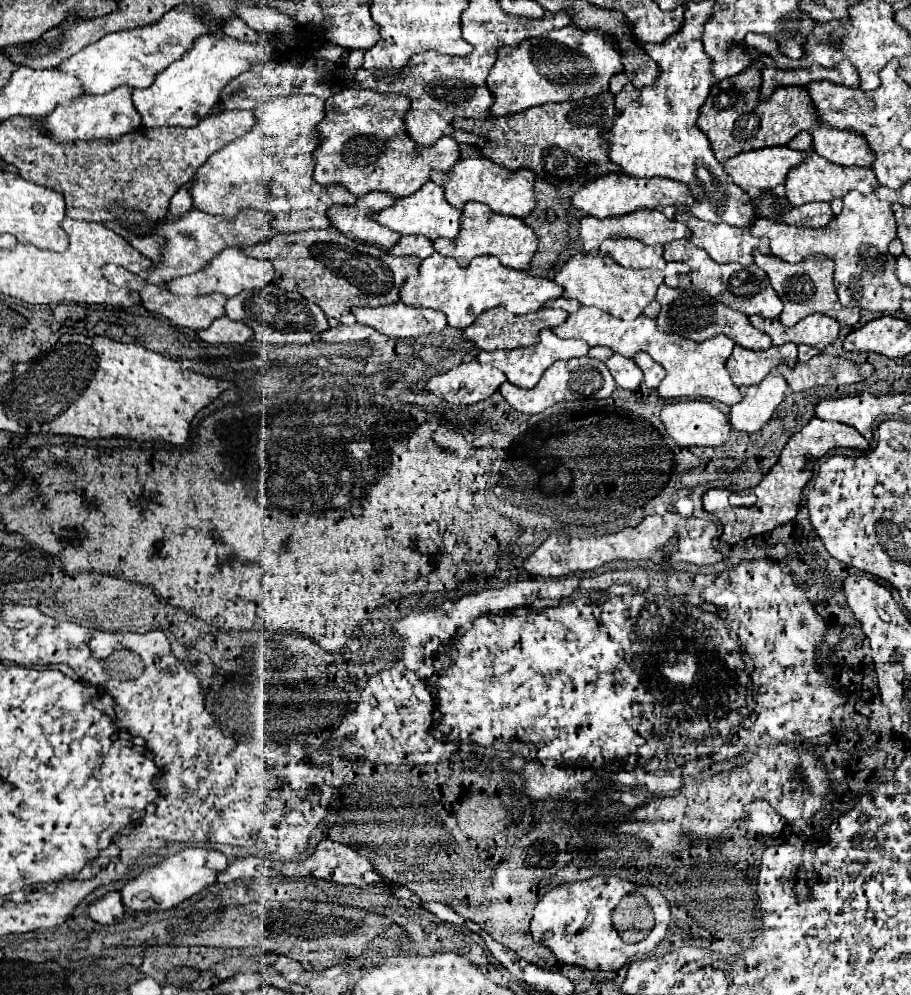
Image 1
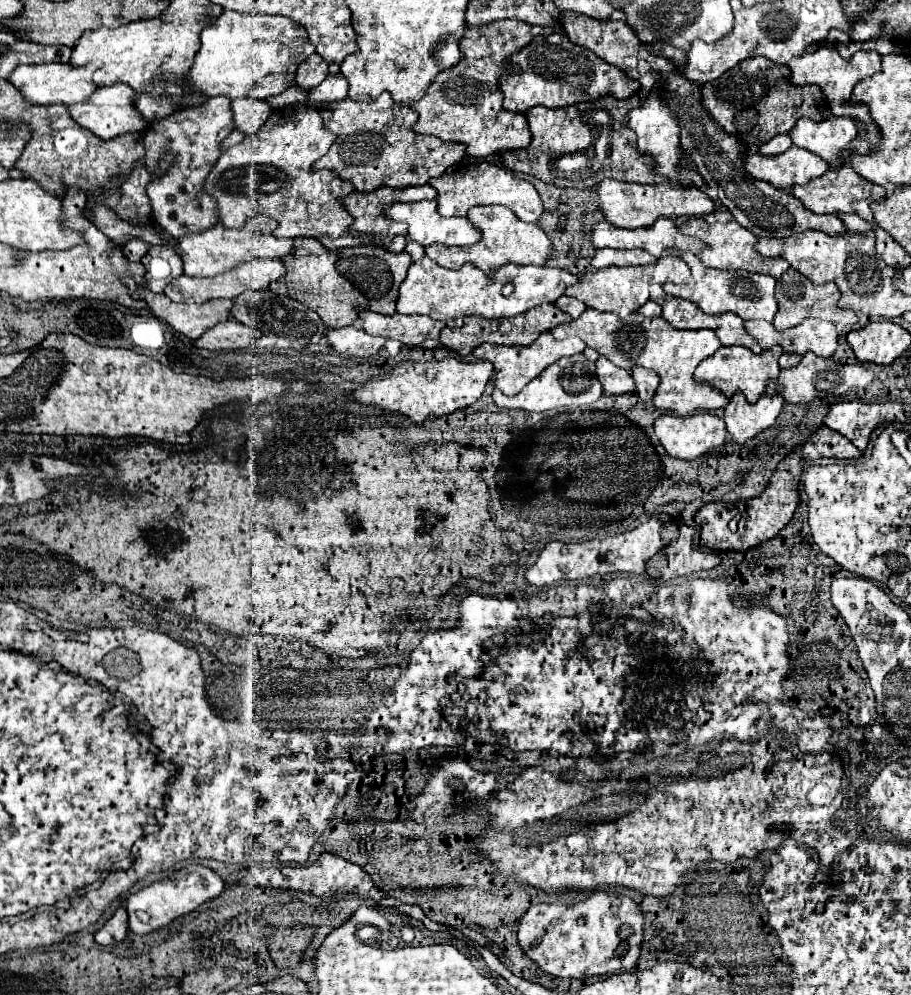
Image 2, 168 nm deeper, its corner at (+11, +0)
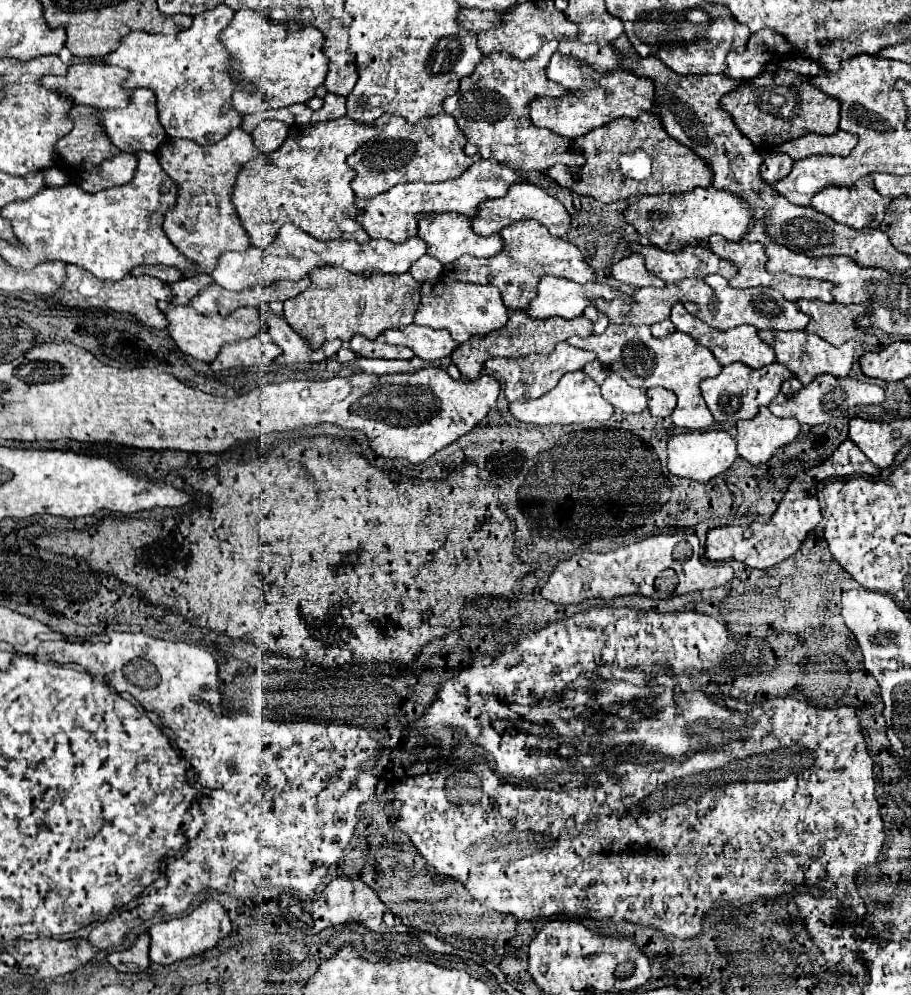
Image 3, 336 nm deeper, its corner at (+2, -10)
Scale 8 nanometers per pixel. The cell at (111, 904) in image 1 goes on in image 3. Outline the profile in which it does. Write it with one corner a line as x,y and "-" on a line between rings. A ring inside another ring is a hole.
144,933
138,937
134,947
118,953
108,953
108,963
120,973
144,973
150,965
148,949
150,949
150,937

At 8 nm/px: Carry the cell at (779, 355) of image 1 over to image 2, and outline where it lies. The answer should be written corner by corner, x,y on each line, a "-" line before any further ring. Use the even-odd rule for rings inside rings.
721,347
713,355
709,355
697,369
695,369
695,379
697,381
709,381
715,389
721,389
725,395
733,395
741,391
747,401
757,401
765,393
765,385
769,379
777,379
779,375
779,357
783,349
773,347
769,351
763,351
755,355
751,349
745,347

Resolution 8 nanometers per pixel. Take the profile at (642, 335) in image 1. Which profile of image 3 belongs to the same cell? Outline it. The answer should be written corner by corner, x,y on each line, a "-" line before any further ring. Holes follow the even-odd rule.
610,323
602,335
590,335
584,339
574,335
568,339
568,343
578,349
594,351
598,355
598,361
604,363
608,371
614,371
616,375
626,379
632,387
670,389
678,397
676,411
672,413
672,421
676,427
698,431
714,423
712,413
700,395
700,379
718,375
722,371
722,365
716,361
710,349
698,345
690,335
676,331
672,335
658,339
650,333
650,327
646,325
634,327
634,325

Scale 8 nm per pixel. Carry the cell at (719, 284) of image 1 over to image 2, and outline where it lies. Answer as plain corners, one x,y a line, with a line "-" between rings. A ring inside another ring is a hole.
673,253
681,257
693,275
693,283
685,285
685,293
675,293
677,297
689,299
697,303
705,313
723,313
731,311
737,313
741,319
765,319
773,321
777,313
777,301
775,301
775,279
771,275
761,273
749,273
749,271
723,271
723,269
711,269
701,263
701,259
695,253

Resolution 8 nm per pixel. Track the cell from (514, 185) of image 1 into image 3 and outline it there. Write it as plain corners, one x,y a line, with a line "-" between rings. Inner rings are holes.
514,183
514,187
510,187
510,191
502,199
492,199
492,201
482,203
482,207
478,209
478,215
472,219
472,229
478,235
494,235
502,231
502,227
508,227
510,223
524,221
524,219
536,219
544,223
550,235
554,237
566,237
566,233
572,227
570,213
566,211
566,207
556,197
548,195
546,189
530,185
530,183

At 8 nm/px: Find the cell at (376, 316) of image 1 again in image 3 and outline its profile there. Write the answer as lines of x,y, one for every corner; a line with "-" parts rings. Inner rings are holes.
414,323
404,329
388,329
382,337
390,345
406,345
414,349
414,353
426,361
450,357
456,347
456,341
450,337
448,331
420,327

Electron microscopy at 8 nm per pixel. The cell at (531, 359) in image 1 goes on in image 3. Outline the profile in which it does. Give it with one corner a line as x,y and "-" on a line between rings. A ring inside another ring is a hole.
558,343
556,349
550,353
550,355
526,355
526,357
518,357
518,359
506,359
506,357
494,357
494,359
488,359
484,363
484,367
502,377
504,379
504,393
506,393
506,399
510,403
514,401
530,401
530,399
538,399
542,397
544,393
552,391
556,387
556,383
560,381
560,377
564,373
570,373
570,371
580,371
584,369
586,363
592,363
596,359
594,351
584,351
584,349
578,349
578,347
572,347
568,343

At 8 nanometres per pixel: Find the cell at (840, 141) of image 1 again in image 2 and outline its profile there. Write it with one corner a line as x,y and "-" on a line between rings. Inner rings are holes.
833,117
831,121
813,121
799,119
797,125
789,131
793,145
803,147
811,153
817,153
823,161
829,161
831,167
841,165
841,153
845,153
845,145
857,135
857,127
851,117

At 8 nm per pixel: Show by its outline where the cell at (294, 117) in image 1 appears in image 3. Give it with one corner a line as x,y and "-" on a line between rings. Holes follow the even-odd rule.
348,115
316,125
294,125
280,149
246,163
236,181
234,207
252,243
266,249
284,223
294,223
320,241
370,241
364,227
356,221
360,211
354,205
356,195
350,187
356,171
346,163
346,159
376,135
376,125
358,123

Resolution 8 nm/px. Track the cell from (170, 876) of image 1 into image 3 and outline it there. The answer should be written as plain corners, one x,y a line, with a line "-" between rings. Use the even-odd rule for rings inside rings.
204,901
196,911
178,919
170,919
166,923
158,923
150,929
150,959
158,965
172,965
176,961
184,961
214,949
230,933
230,919
222,905
218,905
216,901

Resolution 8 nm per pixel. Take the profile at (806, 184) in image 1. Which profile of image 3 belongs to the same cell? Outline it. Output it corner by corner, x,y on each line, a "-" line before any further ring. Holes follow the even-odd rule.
866,175
854,187
826,187
812,199
812,207
836,223
862,229
866,225
878,227
890,201
890,197
876,191
872,177

